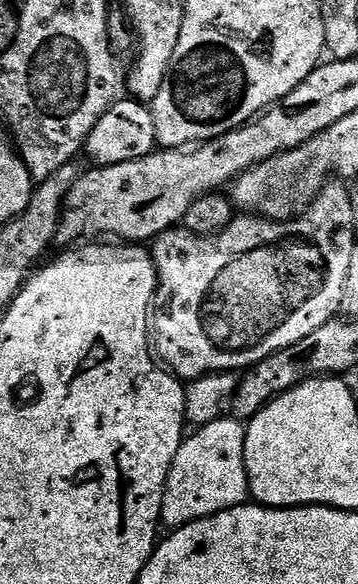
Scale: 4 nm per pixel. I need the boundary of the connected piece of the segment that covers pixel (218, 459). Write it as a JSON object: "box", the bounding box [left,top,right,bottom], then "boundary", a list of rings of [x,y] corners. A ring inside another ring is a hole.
{"box":[161,418,250,530],"boundary":[[[220,418],[209,424],[202,424],[194,434],[186,435],[179,450],[175,454],[175,462],[171,462],[171,470],[167,474],[167,486],[163,494],[161,507],[161,524],[169,530],[176,530],[196,520],[219,514],[228,508],[234,508],[250,499],[249,479],[245,469],[245,430],[246,425],[237,418]]]}

